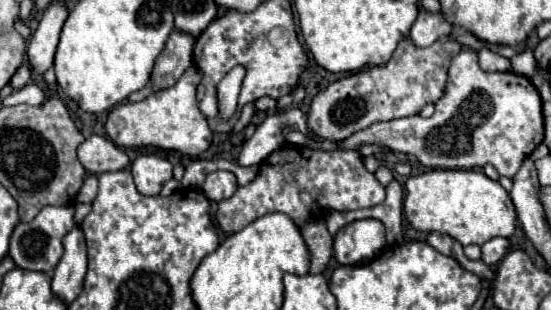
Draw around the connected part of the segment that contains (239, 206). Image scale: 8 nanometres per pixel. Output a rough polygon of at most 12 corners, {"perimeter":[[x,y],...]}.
{"perimeter":[[282,145],[216,221],[236,233],[266,213],[298,229],[374,207],[384,187],[358,151]]}

